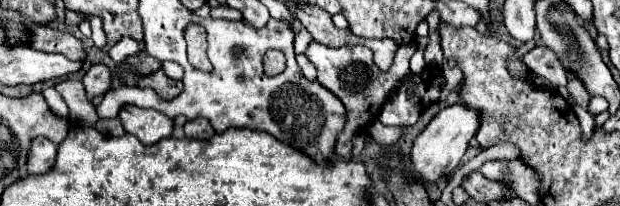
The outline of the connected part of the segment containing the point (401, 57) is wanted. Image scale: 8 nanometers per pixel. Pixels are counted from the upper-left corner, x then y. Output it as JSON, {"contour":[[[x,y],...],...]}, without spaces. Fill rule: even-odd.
{"contour":[[[311,41],[305,55],[317,67],[317,81],[321,81],[329,91],[333,91],[343,101],[343,105],[347,109],[347,125],[345,125],[343,133],[339,135],[337,149],[335,149],[335,153],[341,159],[353,159],[351,151],[353,151],[355,135],[379,119],[379,111],[387,103],[389,95],[393,95],[399,89],[399,85],[409,77],[409,73],[411,73],[409,59],[415,51],[417,51],[415,43],[401,45],[397,51],[397,57],[395,57],[395,65],[385,73],[377,65],[371,65],[373,51],[365,45],[333,49],[333,47],[323,47],[323,45],[317,45],[315,41]]]}

